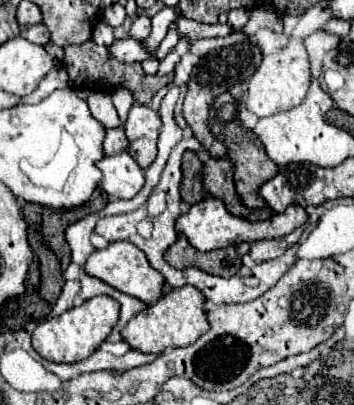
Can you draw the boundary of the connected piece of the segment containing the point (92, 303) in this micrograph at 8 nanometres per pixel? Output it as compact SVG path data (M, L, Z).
M97 295L85 301L83 305L65 311L59 317L39 323L39 327L33 333L33 347L47 361L55 363L83 361L109 337L117 319L119 319L119 301L109 295Z

